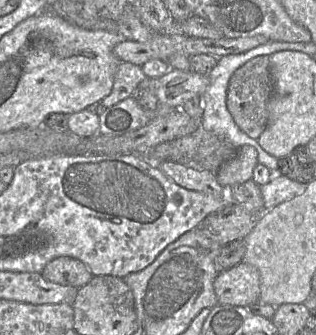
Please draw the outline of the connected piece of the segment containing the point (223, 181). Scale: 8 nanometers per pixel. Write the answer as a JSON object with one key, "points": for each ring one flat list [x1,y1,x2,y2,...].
{"points":[[243,145,237,149,234,157,221,165,215,175,220,185,227,190,251,180,257,164,257,151,250,145]]}

